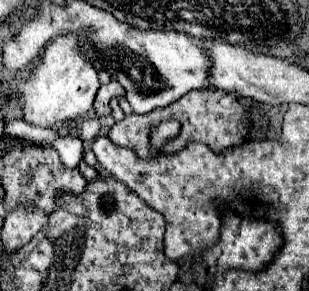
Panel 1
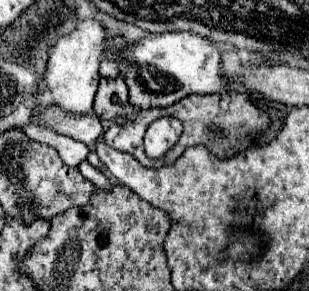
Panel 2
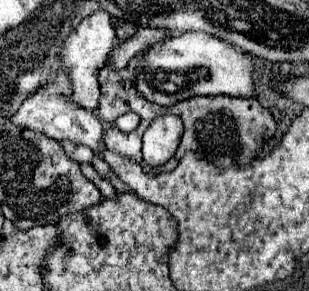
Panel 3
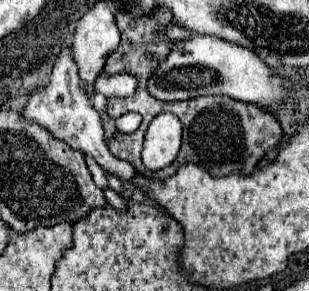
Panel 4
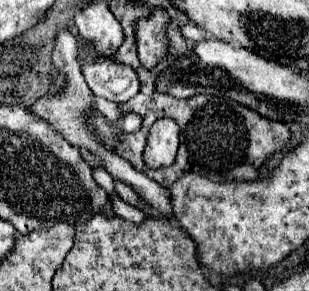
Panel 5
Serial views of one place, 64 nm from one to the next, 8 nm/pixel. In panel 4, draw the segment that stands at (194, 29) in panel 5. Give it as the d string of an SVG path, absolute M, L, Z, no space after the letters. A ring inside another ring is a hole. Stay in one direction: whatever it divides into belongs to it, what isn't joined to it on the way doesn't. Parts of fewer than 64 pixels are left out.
M177 24L169 25L162 32L162 36L169 40L180 41L189 38L189 31L178 27Z

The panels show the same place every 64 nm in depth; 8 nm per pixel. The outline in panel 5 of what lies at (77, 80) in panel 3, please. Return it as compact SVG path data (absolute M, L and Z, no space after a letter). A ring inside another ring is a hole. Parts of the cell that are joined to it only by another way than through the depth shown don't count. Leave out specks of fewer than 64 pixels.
M92 4L76 14L78 38L94 46L96 56L110 56L122 44L122 26L106 4ZM96 100L96 106L98 106L98 112L102 116L106 116L110 122L116 122L120 118L120 114L122 114L118 110L118 106L114 102L110 102L110 100Z

